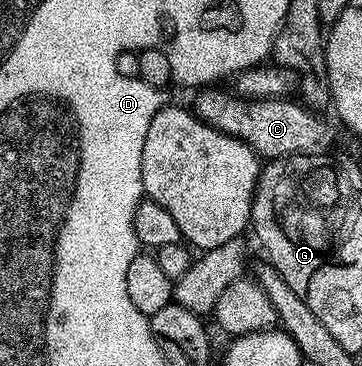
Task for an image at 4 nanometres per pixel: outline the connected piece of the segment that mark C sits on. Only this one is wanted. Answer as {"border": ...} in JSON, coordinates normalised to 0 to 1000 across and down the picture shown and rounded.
{"border":[[[564,240],[550,249],[536,287],[536,309],[594,355],[669,383],[721,434],[790,432],[798,421],[878,421],[920,407],[917,385],[928,355],[876,303],[801,276],[793,265],[771,268],[674,268],[649,254],[608,246],[619,240]]]}

